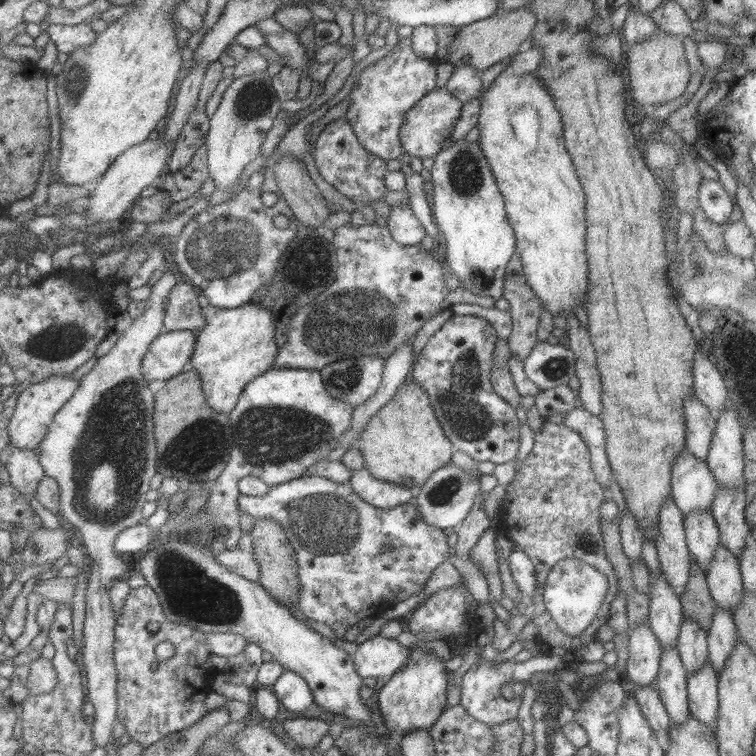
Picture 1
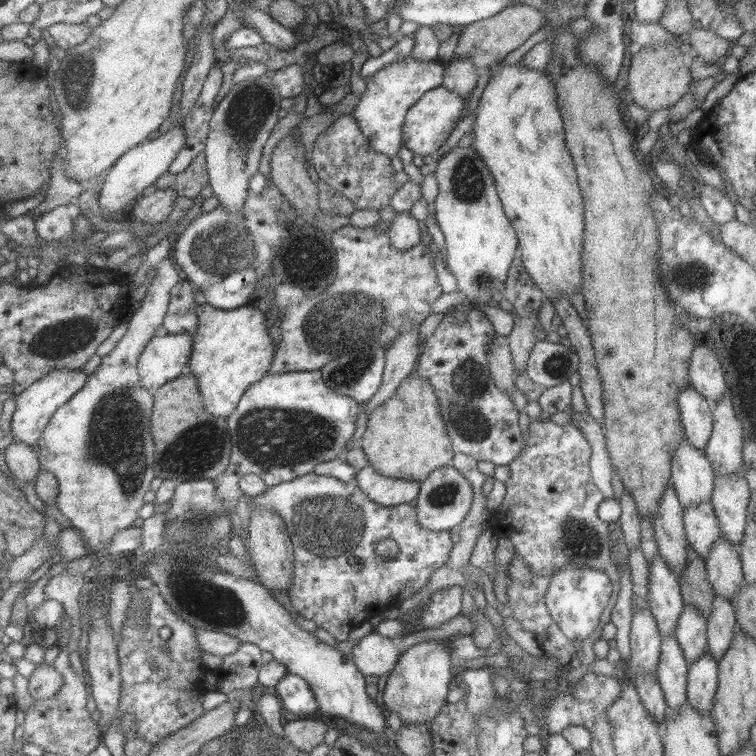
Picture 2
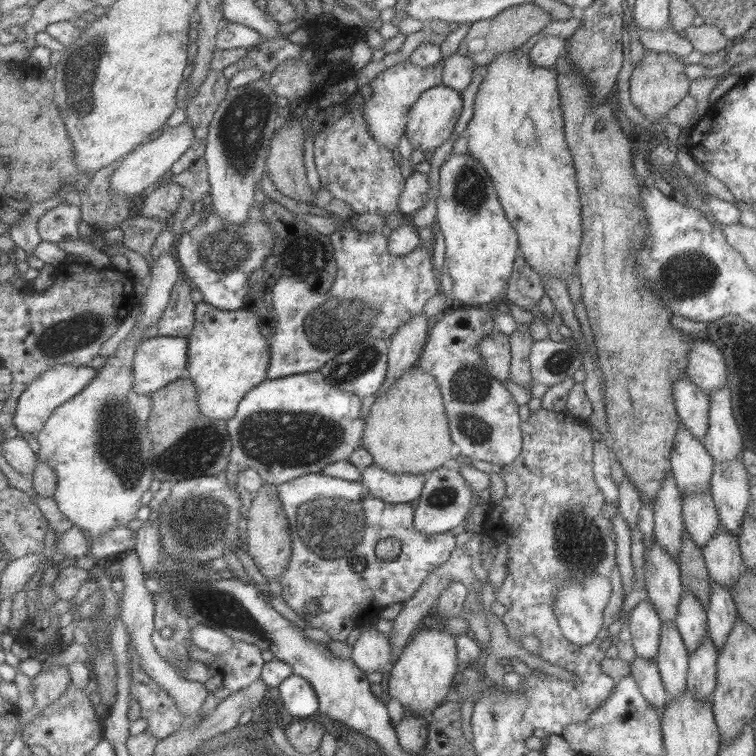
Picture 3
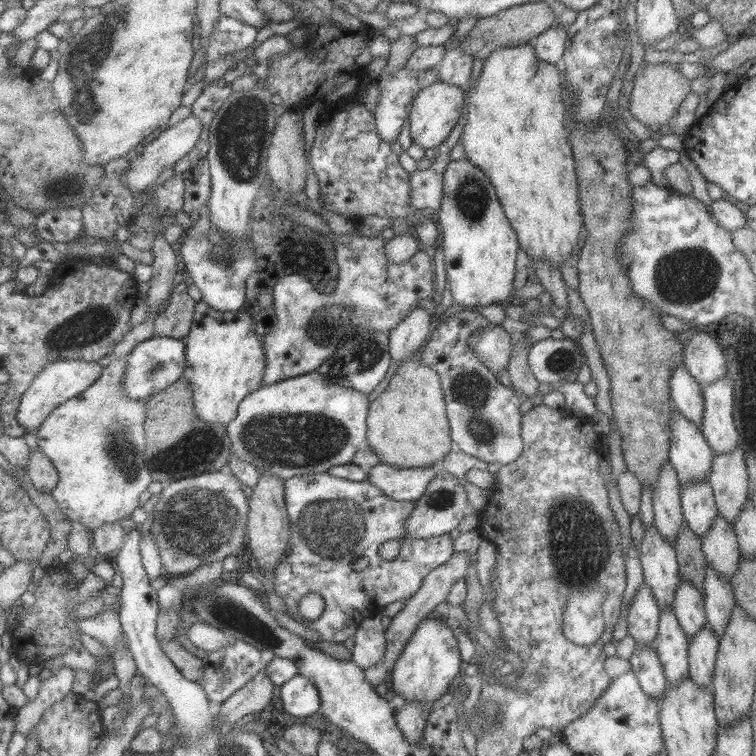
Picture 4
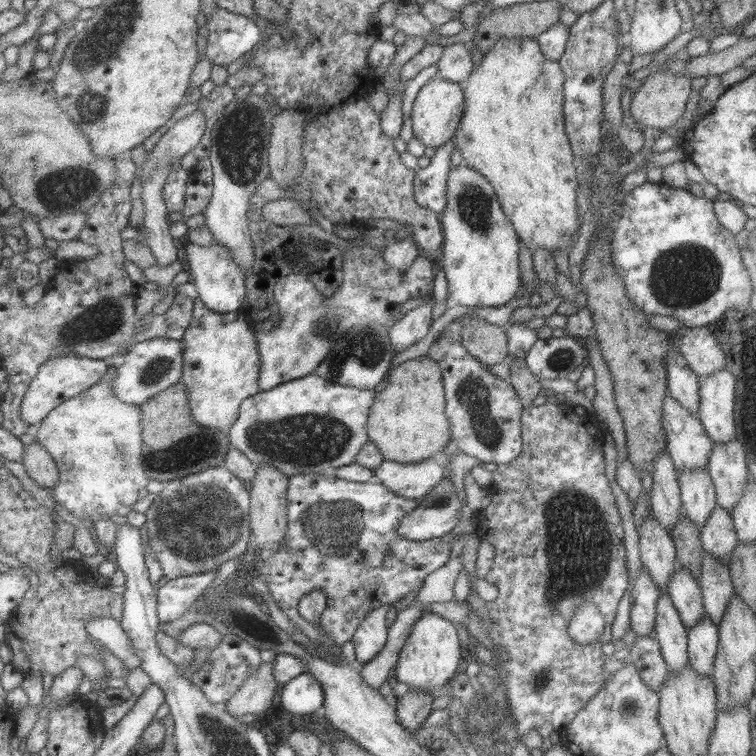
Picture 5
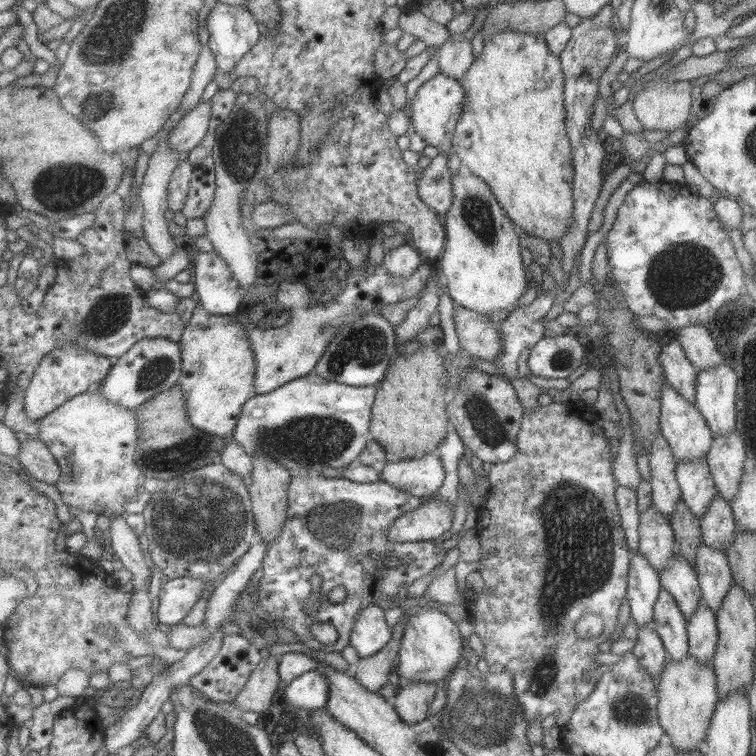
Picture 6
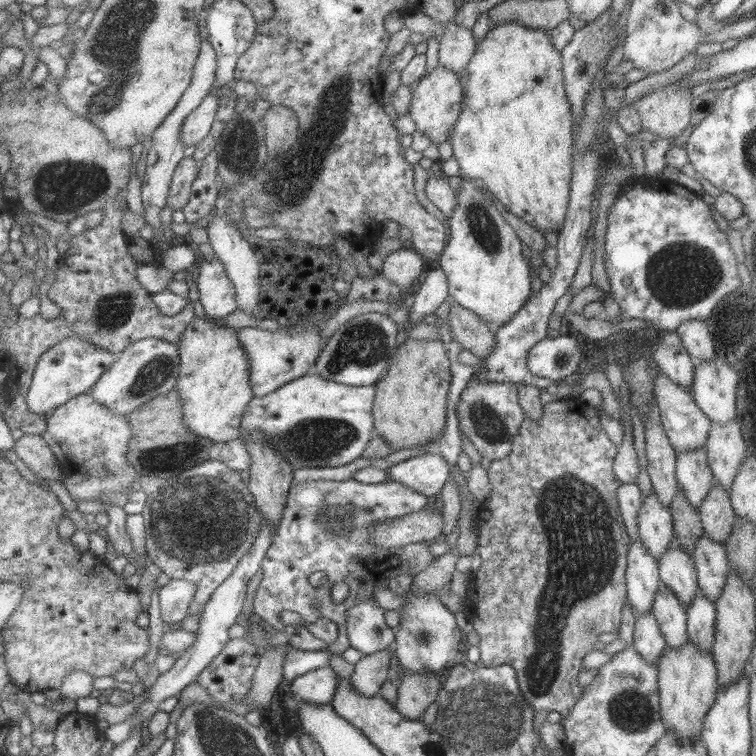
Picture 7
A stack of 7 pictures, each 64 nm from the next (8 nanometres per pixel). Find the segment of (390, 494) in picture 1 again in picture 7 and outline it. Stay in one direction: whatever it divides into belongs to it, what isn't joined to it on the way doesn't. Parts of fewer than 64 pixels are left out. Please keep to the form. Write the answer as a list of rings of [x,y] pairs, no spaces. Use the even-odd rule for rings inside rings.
[[[436,451],[393,463],[384,471],[389,481],[402,484],[431,499],[436,498],[450,473],[445,459]]]

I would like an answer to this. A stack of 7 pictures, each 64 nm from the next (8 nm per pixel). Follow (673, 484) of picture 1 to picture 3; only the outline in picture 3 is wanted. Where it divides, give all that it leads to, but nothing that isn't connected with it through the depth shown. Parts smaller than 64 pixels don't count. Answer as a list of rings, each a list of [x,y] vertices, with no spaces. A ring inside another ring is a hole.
[[[682,424],[675,432],[675,443],[669,454],[670,473],[682,497],[690,492],[709,490],[713,459],[707,455],[703,442],[697,441]]]

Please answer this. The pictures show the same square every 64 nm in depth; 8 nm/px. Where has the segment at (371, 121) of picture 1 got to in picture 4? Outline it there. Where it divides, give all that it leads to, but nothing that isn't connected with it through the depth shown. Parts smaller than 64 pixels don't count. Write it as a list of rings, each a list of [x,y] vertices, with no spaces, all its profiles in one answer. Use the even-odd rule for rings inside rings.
[[[405,66],[392,72],[383,71],[377,79],[374,79],[379,88],[377,106],[373,108],[372,112],[374,114],[374,127],[383,142],[397,141],[397,134],[399,134],[403,122],[409,118],[409,112],[405,107],[412,104],[413,99],[418,96],[420,90],[423,90],[426,86],[438,80],[440,80],[440,78],[437,67],[410,73]]]

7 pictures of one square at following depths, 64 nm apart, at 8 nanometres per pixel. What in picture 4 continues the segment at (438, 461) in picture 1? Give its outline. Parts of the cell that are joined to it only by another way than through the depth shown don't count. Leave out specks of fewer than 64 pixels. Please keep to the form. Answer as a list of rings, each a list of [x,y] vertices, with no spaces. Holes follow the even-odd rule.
[[[413,358],[397,368],[388,386],[367,409],[367,445],[383,464],[394,468],[427,468],[450,452],[450,428],[437,373]]]

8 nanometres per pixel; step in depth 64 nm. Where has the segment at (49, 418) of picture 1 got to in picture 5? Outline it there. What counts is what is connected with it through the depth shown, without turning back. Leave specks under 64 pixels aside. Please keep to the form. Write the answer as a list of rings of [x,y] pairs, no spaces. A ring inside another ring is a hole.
[[[65,355],[51,359],[51,361],[41,366],[37,377],[34,378],[26,397],[23,399],[22,419],[27,424],[31,424],[35,430],[52,410],[62,405],[63,402],[69,401],[70,398],[86,392],[95,386],[97,382],[103,380],[112,365],[109,364],[109,361],[77,355]]]

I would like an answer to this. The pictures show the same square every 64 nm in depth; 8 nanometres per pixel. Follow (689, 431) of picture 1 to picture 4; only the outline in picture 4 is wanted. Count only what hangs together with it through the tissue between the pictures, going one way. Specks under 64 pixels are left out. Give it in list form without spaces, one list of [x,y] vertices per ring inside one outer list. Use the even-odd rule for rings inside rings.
[[[679,363],[669,378],[669,396],[673,409],[680,412],[691,424],[701,430],[704,398],[699,384]]]

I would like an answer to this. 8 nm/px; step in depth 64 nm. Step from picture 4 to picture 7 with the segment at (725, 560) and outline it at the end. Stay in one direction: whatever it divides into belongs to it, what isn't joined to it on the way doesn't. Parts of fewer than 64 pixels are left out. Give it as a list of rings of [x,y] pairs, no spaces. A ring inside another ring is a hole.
[[[714,480],[712,487],[699,505],[701,528],[709,540],[725,543],[736,522],[736,514],[732,509],[730,498],[719,483]]]

